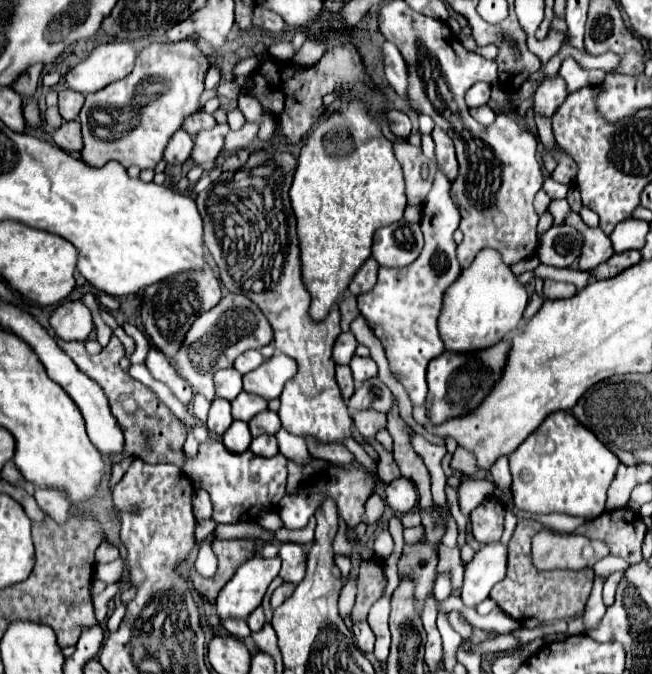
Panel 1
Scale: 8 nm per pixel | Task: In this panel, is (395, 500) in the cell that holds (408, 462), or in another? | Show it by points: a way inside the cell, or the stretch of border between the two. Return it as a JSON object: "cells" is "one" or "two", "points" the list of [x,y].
{"cells":"two","points":[[402,475],[405,478],[409,478],[409,480],[412,480],[415,483],[415,486],[417,487],[419,497],[417,508]]}

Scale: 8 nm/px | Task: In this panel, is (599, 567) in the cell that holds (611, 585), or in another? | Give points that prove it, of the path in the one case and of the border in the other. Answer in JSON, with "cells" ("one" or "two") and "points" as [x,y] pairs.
{"cells":"two","points":[[606,580],[607,578],[609,578],[611,574],[613,574],[613,572],[625,571]]}

